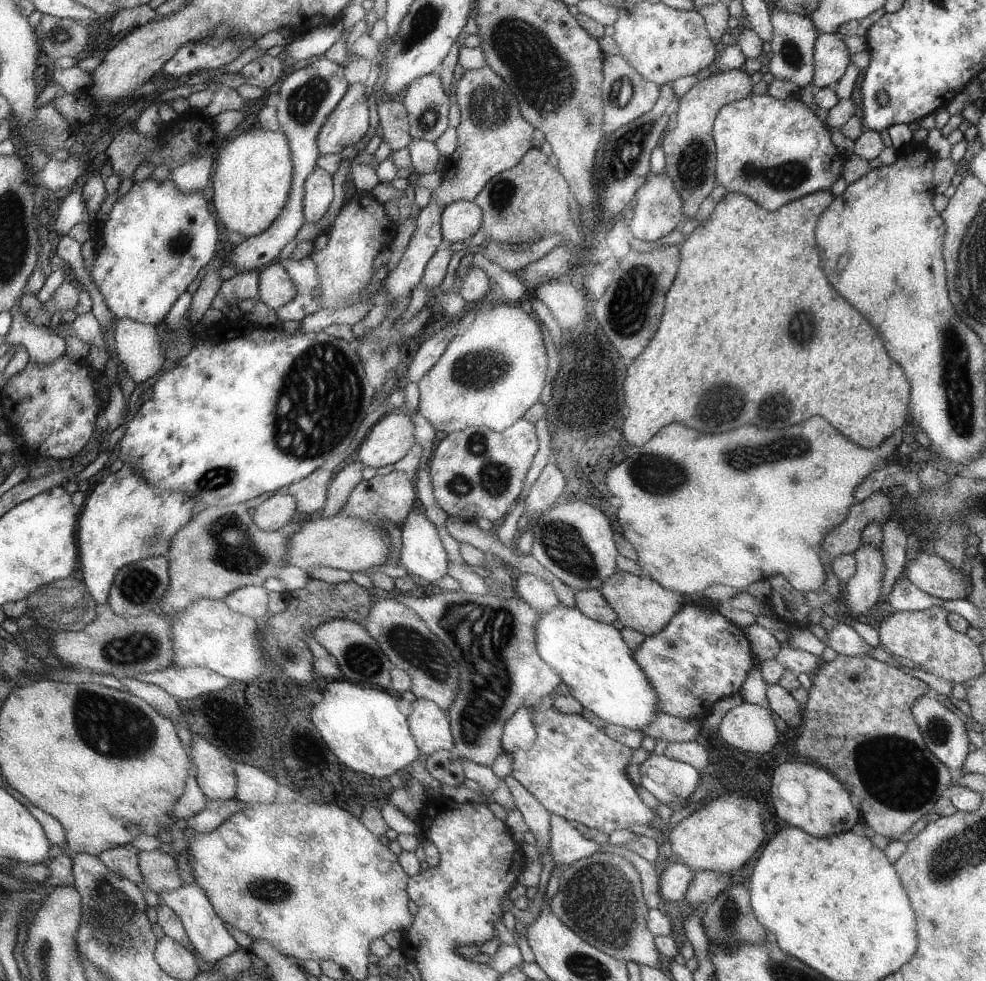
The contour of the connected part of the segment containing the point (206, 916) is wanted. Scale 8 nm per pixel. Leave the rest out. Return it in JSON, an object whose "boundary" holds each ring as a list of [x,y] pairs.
{"boundary":[[[194,880],[178,890],[164,890],[159,894],[160,904],[170,906],[180,917],[188,940],[194,944],[196,952],[210,964],[216,964],[218,960],[236,952],[239,949],[238,942],[232,937],[232,934],[225,930],[224,923],[220,920],[218,914],[209,902],[208,894],[196,884]]]}

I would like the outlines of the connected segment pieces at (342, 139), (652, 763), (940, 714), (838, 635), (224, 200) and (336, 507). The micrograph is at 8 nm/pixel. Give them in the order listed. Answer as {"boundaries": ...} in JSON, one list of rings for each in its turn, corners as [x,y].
{"boundaries":[[[[364,83],[350,85],[349,92],[326,118],[317,137],[322,155],[338,155],[346,146],[359,143],[368,132],[370,112],[365,90]]],[[[652,752],[640,765],[640,774],[641,785],[662,804],[670,804],[674,810],[684,806],[701,781],[701,771],[694,766]]],[[[931,694],[914,702],[913,716],[924,735],[926,746],[951,771],[960,770],[970,752],[970,740],[958,714],[942,706]]],[[[838,623],[830,632],[826,633],[827,646],[846,656],[868,656],[870,658],[870,646],[856,630],[849,625]]],[[[252,129],[228,140],[215,158],[214,206],[224,226],[245,238],[258,236],[278,220],[289,201],[294,164],[290,140],[282,130]]],[[[359,462],[345,465],[330,482],[326,490],[326,502],[322,506],[322,515],[334,516],[344,508],[350,491],[356,488],[356,484],[362,480],[363,466]]]]}

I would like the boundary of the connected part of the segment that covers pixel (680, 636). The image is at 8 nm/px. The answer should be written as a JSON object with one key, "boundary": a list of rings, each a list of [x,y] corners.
{"boundary":[[[687,603],[684,609],[672,618],[665,629],[654,636],[648,636],[633,655],[650,679],[658,695],[658,712],[684,718],[684,720],[700,720],[708,716],[710,708],[721,698],[736,694],[741,690],[748,673],[757,663],[751,650],[746,633],[721,613],[708,610],[701,604]]]}

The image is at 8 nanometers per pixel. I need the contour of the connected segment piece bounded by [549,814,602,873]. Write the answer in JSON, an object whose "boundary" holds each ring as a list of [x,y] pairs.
{"boundary":[[[551,814],[550,844],[552,873],[556,868],[565,868],[602,848],[598,842],[584,838],[576,829],[575,822],[564,820],[558,814]]]}

